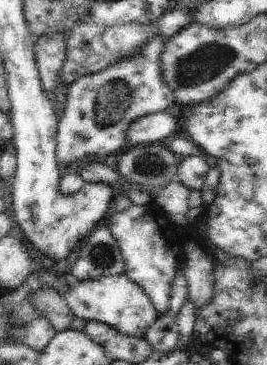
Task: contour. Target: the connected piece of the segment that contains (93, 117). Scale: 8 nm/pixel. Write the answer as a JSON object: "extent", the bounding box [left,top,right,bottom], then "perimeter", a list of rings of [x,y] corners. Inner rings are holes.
{"extent":[57,37,174,164],"perimeter":[[[153,37],[137,56],[117,61],[105,70],[79,78],[68,86],[67,107],[58,122],[57,164],[75,160],[103,161],[126,143],[127,127],[140,116],[165,110],[174,104],[173,91],[163,82],[160,56],[168,39]]]}

